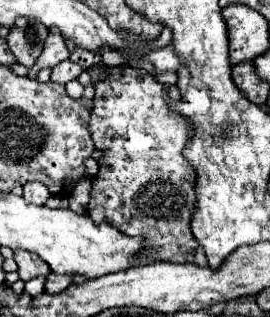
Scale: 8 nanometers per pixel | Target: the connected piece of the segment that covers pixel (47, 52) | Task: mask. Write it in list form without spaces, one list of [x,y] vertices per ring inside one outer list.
[[[50,28],[48,38],[46,38],[46,48],[42,50],[42,56],[38,58],[38,64],[34,64],[30,68],[30,76],[28,78],[36,78],[36,72],[40,68],[52,68],[56,64],[60,64],[62,60],[66,60],[70,56],[62,34],[58,32],[58,28]]]

